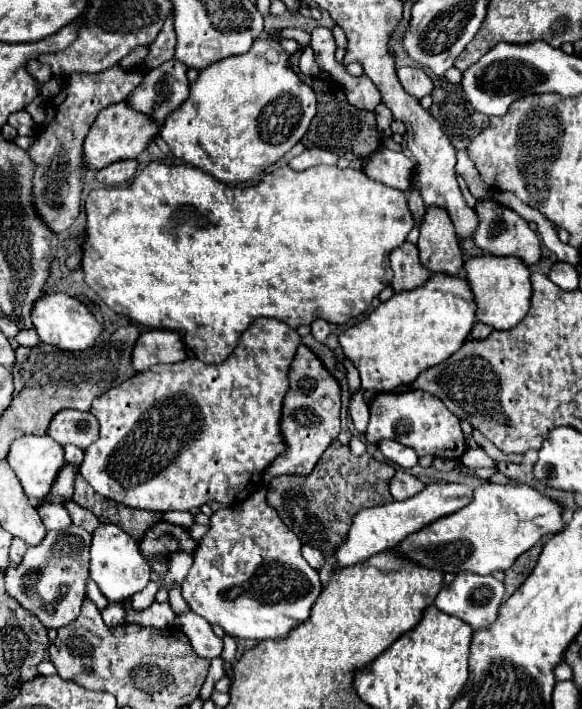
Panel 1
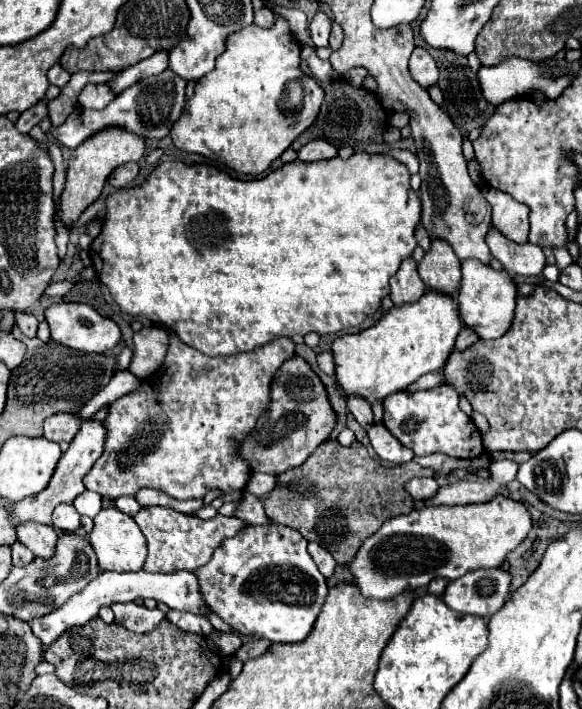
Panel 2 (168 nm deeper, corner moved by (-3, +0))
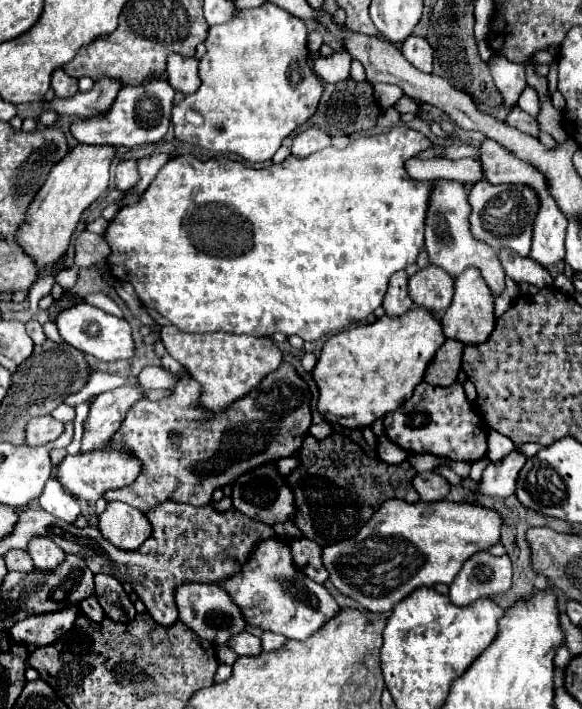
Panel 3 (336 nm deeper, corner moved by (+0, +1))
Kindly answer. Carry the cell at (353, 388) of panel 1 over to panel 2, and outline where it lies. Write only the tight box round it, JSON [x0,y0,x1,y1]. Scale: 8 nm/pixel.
[346,393,374,429]

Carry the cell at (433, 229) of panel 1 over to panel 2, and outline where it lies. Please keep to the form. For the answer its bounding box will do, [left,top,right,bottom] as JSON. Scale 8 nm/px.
[418,237,460,293]

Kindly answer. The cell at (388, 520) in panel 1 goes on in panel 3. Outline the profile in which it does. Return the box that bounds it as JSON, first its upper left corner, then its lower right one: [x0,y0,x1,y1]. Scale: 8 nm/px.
[479,448,527,496]

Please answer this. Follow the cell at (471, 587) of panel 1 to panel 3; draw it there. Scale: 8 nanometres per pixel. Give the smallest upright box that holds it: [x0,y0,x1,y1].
[449,552,511,606]

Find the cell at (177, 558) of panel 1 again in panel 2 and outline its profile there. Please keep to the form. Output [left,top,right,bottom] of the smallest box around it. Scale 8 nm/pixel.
[30,569,208,645]

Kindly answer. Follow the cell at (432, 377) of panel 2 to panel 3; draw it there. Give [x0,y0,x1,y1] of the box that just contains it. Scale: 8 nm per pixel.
[425,340,463,386]

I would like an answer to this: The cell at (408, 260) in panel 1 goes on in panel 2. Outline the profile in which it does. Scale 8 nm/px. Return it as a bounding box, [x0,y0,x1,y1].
[390,257,426,305]

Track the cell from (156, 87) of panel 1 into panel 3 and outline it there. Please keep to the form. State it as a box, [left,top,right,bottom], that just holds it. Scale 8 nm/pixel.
[71,78,173,146]

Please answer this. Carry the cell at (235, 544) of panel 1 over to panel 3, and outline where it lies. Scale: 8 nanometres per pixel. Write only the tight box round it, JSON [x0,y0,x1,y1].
[221,538,341,640]

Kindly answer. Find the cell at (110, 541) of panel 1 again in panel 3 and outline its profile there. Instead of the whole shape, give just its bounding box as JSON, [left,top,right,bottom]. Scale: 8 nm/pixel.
[99,502,153,550]

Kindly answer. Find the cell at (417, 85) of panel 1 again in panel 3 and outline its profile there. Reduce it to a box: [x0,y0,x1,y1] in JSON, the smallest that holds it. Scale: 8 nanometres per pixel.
[401,36,433,72]

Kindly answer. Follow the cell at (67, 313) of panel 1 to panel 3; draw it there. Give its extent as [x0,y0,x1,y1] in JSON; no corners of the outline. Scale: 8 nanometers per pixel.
[57,304,135,362]

